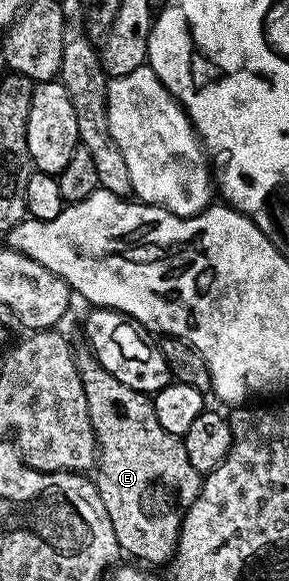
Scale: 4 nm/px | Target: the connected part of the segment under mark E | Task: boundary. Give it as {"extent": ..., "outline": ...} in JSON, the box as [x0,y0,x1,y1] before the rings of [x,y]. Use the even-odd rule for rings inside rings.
{"extent":[74,345,203,564],"outline":[[[78,345],[74,349],[74,358],[76,360],[76,370],[80,372],[80,380],[83,381],[84,392],[87,395],[87,404],[89,405],[89,411],[91,412],[91,424],[93,430],[97,434],[97,465],[95,467],[95,481],[97,484],[97,491],[99,492],[99,500],[103,500],[103,508],[107,508],[107,516],[111,516],[111,528],[115,528],[115,540],[119,540],[122,551],[126,555],[130,554],[130,559],[136,560],[141,564],[149,564],[145,562],[161,562],[161,564],[168,563],[172,558],[174,550],[177,548],[177,536],[181,532],[181,519],[180,513],[176,514],[173,509],[176,508],[177,502],[181,505],[181,508],[188,508],[188,506],[194,502],[197,498],[197,493],[201,490],[201,484],[203,481],[203,475],[200,474],[195,468],[191,468],[191,460],[187,460],[187,448],[184,441],[178,435],[167,432],[167,428],[163,428],[163,424],[159,424],[159,420],[155,420],[155,408],[153,407],[153,399],[148,394],[139,392],[135,388],[127,388],[127,384],[123,384],[123,380],[115,380],[115,376],[112,376],[101,364],[98,362],[98,358],[95,357],[92,350],[86,345]],[[153,486],[173,486],[174,494],[171,491],[165,490],[157,498],[157,507],[153,510]]]}

